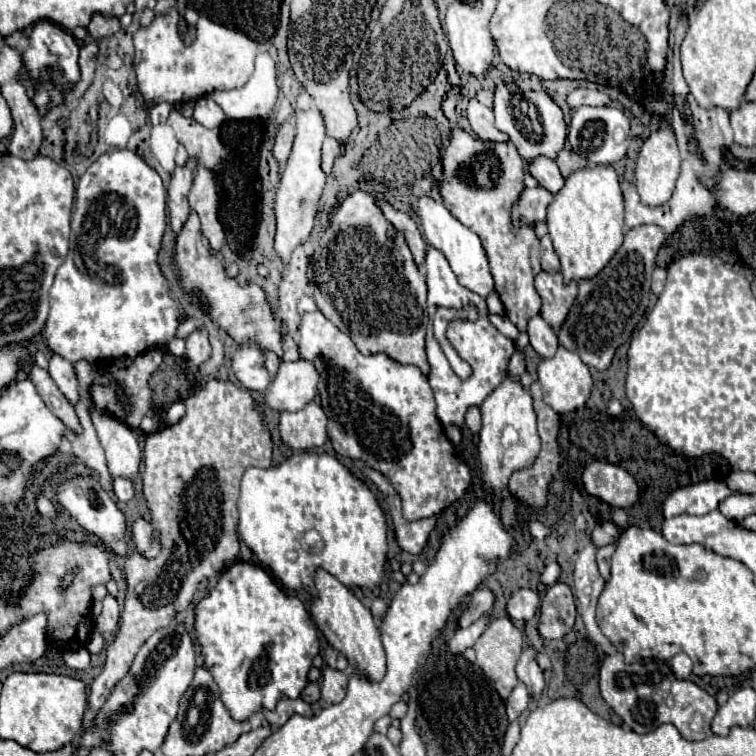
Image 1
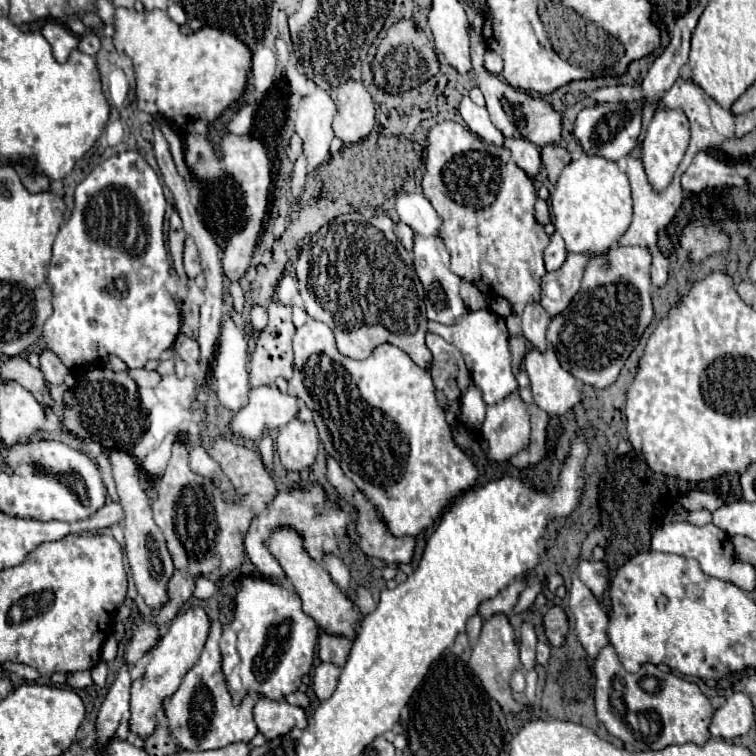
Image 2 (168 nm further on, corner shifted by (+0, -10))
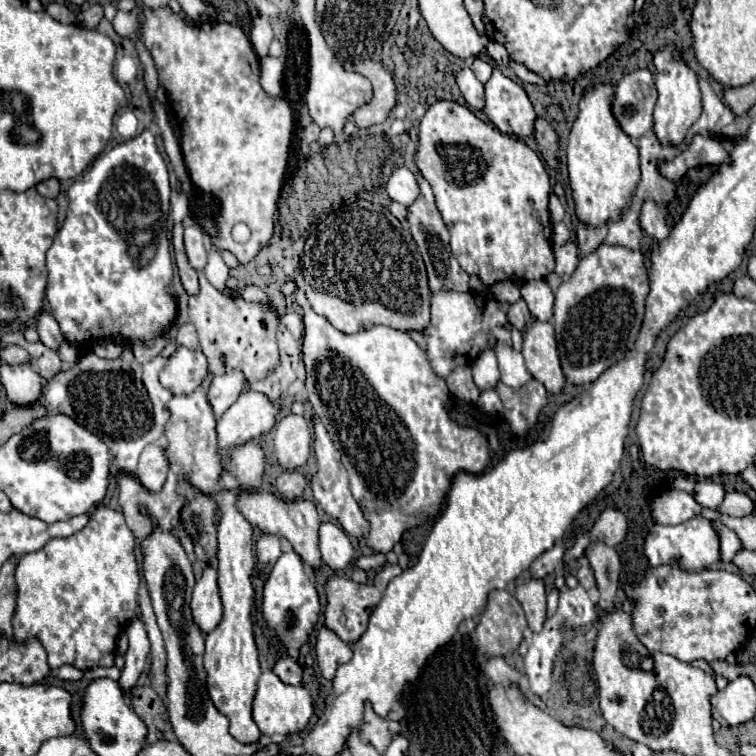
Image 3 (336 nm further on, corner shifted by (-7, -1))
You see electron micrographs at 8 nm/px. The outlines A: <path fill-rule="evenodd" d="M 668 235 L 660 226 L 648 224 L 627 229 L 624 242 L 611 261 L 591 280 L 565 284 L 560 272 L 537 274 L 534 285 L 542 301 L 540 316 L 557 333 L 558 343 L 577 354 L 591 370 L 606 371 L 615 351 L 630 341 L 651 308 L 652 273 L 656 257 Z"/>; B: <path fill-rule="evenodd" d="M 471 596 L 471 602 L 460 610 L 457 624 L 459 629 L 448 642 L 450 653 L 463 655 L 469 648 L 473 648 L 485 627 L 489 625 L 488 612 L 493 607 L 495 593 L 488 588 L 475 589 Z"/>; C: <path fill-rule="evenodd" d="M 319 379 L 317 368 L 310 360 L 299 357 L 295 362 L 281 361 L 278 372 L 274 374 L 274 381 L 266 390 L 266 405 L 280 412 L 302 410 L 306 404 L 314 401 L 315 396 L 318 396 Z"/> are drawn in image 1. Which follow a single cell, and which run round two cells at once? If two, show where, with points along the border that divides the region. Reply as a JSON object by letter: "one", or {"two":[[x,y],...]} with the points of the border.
{"A":{"two":[[578,283],[576,297],[557,333]]},"B":{"two":[[487,613],[482,613],[468,626],[459,629]]},"C":"one"}

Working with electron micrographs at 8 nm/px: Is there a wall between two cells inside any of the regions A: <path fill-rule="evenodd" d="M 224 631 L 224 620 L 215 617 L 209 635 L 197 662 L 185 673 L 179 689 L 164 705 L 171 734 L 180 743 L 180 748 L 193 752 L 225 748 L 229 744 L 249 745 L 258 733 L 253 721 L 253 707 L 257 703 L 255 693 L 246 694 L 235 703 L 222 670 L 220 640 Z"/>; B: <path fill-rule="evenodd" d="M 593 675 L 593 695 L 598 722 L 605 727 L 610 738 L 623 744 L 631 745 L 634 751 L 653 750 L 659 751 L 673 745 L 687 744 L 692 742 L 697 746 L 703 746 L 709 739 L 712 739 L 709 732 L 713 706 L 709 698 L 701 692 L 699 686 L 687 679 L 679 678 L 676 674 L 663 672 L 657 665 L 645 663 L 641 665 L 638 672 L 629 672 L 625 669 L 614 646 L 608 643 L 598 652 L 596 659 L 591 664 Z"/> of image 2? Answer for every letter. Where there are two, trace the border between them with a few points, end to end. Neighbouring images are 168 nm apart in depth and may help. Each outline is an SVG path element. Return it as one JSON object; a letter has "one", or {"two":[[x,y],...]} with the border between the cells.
{"A":"one","B":"one"}

